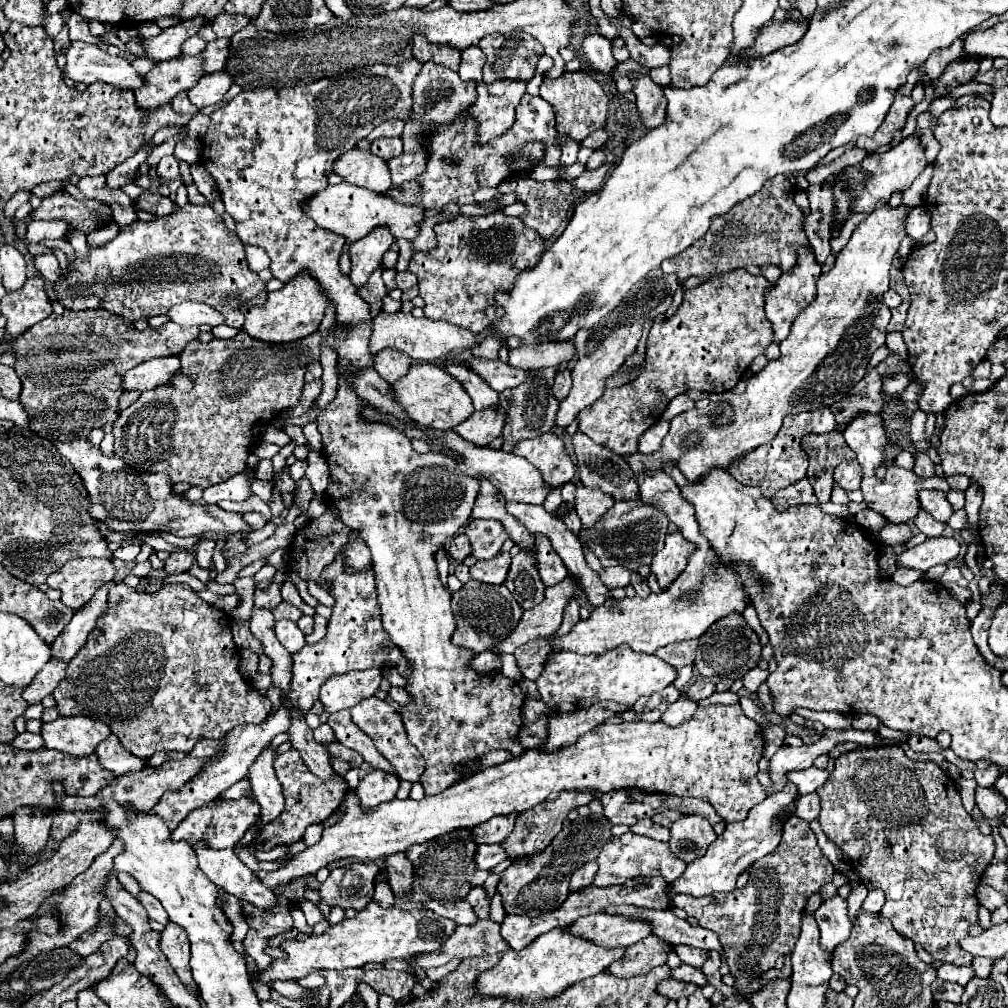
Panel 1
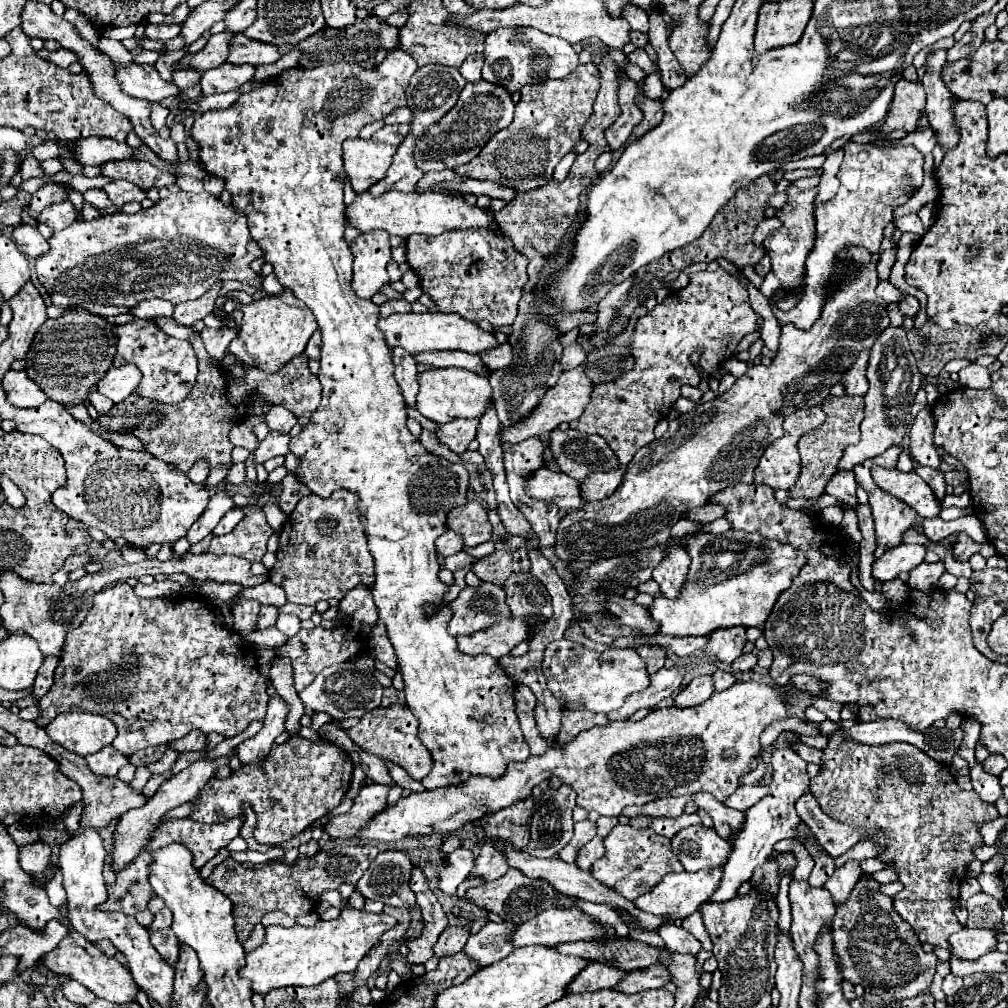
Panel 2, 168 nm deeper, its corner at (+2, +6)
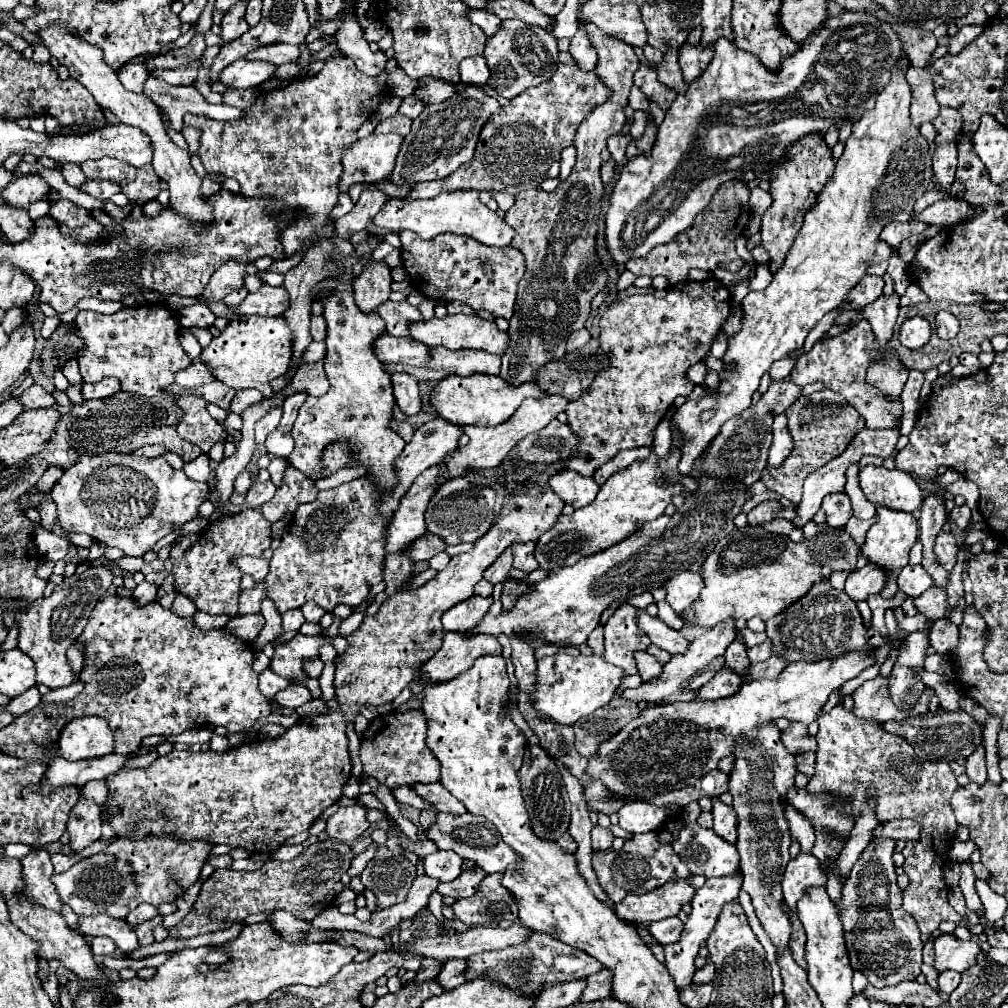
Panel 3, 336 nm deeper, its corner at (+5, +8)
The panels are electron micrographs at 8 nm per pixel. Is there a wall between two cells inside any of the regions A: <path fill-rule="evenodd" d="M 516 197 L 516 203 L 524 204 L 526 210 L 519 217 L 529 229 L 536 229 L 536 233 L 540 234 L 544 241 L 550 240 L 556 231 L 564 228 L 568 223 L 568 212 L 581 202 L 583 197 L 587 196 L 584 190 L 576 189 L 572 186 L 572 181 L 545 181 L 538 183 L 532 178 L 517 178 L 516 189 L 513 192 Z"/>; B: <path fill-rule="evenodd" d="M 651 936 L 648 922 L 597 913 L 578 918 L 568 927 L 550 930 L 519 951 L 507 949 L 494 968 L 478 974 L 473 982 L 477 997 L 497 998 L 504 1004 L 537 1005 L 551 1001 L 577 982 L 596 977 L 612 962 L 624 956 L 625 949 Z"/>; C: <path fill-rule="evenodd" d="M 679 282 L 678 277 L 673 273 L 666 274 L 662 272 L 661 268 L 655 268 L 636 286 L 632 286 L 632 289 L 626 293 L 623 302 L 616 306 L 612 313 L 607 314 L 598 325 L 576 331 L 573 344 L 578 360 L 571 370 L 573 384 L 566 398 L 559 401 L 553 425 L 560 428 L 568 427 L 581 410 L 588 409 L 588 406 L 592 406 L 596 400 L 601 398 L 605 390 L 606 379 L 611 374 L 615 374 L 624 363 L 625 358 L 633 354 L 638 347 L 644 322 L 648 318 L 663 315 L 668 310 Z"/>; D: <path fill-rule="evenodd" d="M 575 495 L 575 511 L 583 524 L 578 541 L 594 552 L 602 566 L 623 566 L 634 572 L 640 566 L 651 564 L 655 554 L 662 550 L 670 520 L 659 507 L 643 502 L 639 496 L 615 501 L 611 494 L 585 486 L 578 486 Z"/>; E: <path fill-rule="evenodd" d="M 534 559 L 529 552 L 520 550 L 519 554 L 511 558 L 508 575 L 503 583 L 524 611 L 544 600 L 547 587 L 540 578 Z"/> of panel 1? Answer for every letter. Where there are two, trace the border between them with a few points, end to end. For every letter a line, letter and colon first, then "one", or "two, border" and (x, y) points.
A: one
B: two, border (566, 927), (565, 929), (572, 936), (581, 937), (593, 944), (607, 949), (624, 949)
C: one
D: two, border (615, 501), (592, 525), (583, 526)
E: one

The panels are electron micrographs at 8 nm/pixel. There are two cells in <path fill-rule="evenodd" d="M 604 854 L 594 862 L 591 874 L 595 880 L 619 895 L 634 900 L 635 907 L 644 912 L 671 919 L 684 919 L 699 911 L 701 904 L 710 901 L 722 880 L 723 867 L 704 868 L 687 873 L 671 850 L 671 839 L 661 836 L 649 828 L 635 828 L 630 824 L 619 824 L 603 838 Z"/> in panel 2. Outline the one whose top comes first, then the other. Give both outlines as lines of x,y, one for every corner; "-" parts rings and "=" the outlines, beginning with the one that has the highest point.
619,824
603,838
604,854
594,862
591,874
595,880
618,891
628,900
636,900
652,890
665,875
685,873
678,856
671,850
671,839
661,836
649,828
635,828
630,824
=
723,867
704,868
694,873
669,873
669,875
662,877
652,890
636,898
635,907
654,915
670,916
673,920
676,918
684,919
693,912
699,911
701,904
710,901
715,889
719,888
719,881
722,880
722,876

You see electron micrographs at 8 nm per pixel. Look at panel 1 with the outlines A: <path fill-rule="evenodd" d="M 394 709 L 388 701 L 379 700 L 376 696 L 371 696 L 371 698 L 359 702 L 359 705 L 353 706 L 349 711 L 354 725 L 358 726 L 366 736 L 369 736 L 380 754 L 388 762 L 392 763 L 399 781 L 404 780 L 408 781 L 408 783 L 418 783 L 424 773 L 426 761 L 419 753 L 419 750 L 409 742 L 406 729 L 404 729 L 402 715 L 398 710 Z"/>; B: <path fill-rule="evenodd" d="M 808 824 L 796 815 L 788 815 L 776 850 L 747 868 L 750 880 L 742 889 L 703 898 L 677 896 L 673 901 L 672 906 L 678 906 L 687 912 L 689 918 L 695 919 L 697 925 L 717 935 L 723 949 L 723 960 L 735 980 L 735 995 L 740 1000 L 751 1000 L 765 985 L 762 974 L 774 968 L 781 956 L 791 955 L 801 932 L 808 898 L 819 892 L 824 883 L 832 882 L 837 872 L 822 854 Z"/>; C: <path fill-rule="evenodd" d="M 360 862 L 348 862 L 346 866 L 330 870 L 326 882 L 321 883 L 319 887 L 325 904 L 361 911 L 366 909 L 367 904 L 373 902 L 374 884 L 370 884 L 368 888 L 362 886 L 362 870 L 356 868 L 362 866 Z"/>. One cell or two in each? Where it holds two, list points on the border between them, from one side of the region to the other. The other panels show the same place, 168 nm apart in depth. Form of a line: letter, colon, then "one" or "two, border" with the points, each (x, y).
A: one
B: one
C: one

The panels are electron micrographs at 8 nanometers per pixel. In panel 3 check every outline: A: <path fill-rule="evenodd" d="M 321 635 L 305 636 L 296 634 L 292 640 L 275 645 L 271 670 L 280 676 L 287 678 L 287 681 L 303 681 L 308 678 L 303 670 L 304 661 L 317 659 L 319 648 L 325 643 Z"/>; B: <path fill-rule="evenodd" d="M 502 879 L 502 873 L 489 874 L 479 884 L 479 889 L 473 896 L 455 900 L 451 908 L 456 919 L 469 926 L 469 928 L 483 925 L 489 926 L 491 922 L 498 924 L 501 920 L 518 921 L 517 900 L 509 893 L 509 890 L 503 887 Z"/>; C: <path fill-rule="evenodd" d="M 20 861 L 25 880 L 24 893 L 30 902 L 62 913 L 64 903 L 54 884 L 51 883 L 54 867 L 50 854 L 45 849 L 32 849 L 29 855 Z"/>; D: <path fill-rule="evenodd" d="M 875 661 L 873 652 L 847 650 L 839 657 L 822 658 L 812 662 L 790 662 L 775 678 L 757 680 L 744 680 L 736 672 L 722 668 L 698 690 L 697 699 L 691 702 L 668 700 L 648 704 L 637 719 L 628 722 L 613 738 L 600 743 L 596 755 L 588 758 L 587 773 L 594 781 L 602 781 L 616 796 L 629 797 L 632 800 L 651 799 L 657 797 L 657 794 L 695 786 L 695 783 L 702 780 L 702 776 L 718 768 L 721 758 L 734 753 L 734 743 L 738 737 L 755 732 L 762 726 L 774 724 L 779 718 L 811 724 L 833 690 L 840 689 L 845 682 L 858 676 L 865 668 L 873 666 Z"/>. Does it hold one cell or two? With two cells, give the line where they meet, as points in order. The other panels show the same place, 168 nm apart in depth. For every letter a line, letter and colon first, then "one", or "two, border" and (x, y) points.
A: one
B: one
C: one
D: two, border (745, 680), (739, 686), (739, 689), (729, 696), (714, 700), (696, 699)

